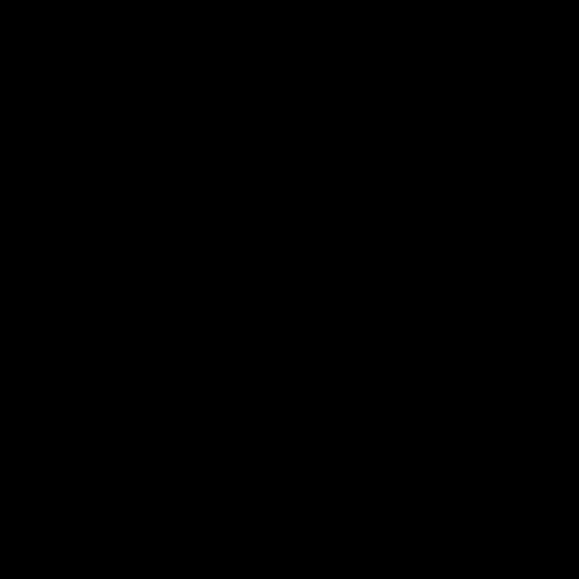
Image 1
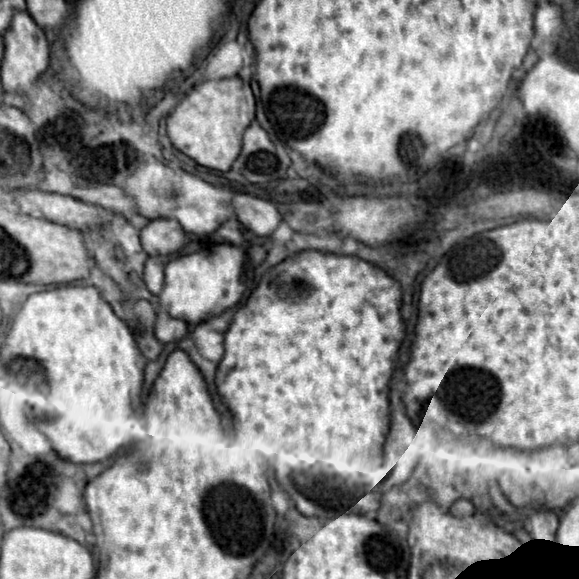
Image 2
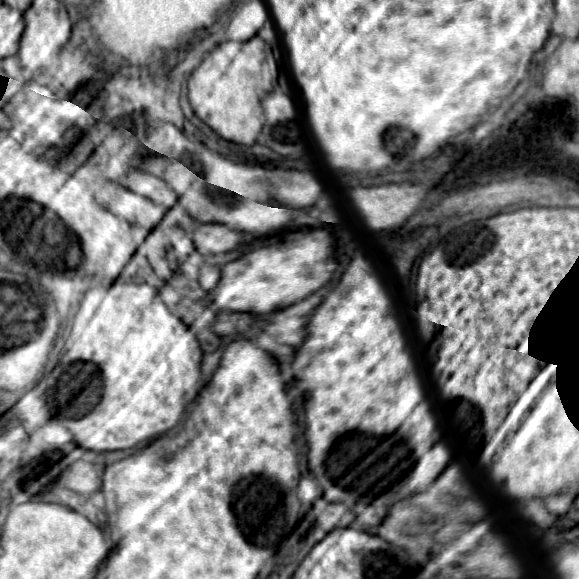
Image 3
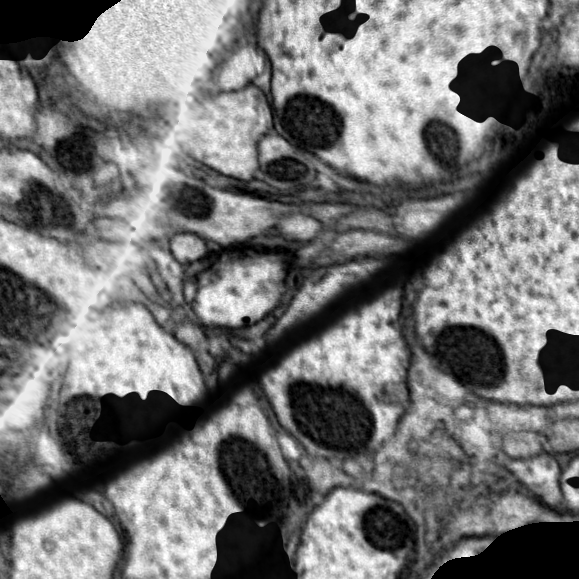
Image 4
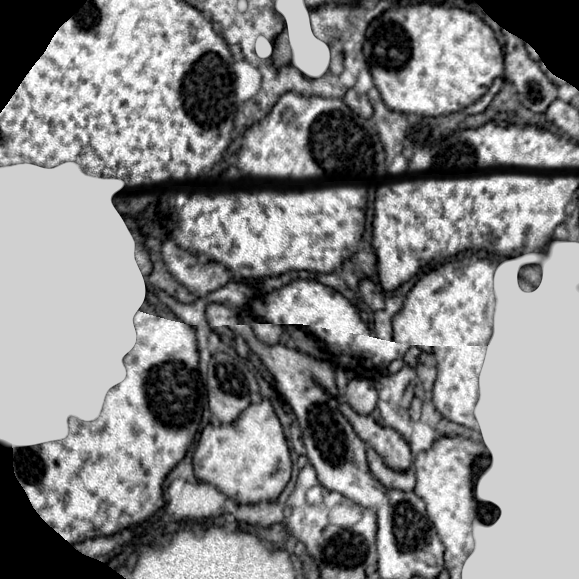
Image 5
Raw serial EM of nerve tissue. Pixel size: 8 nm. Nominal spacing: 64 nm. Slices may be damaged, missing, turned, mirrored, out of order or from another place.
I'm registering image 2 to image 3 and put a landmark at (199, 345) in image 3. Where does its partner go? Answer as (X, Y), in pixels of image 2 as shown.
(143, 352)

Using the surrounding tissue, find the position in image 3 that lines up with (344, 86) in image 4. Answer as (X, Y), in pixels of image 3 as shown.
(316, 77)

